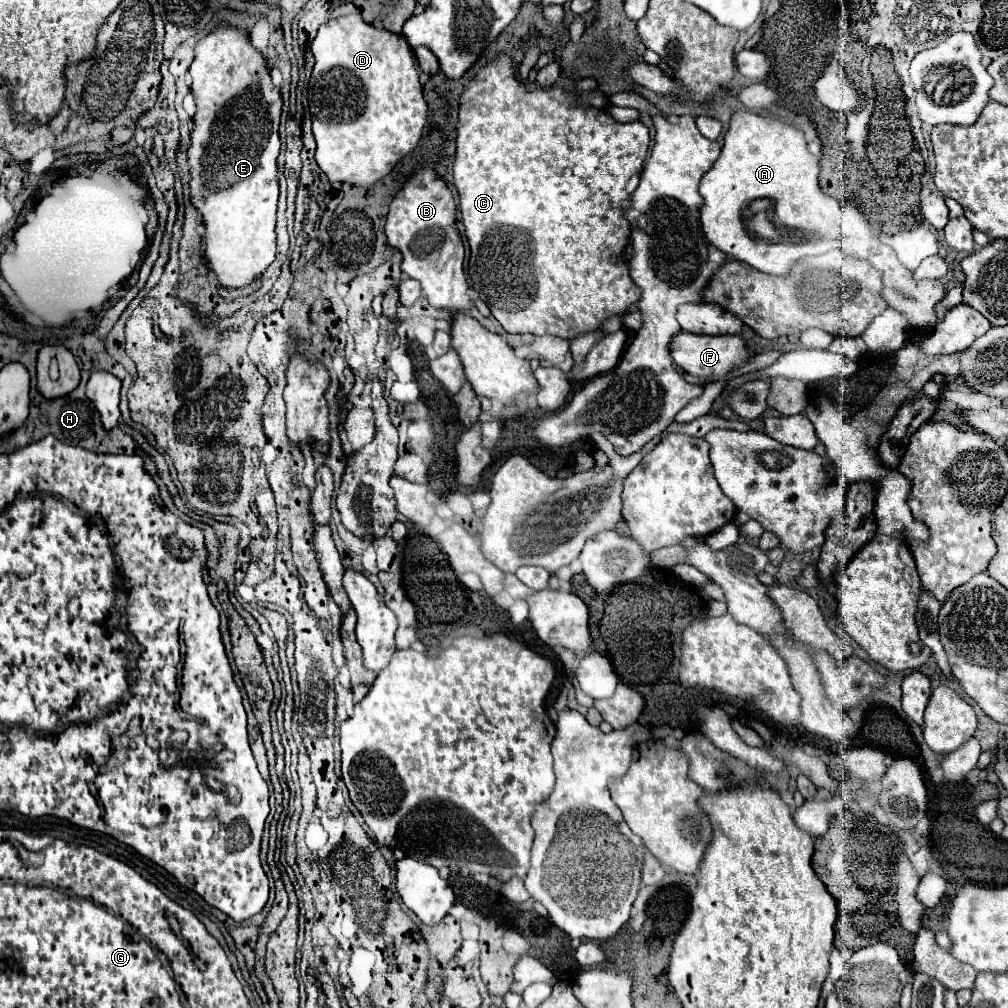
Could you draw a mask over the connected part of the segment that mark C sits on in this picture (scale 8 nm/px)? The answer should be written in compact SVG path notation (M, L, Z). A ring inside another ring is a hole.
M499 54L497 58L489 60L485 66L481 66L465 84L465 90L461 94L461 106L459 106L459 128L457 128L457 152L453 160L453 182L459 192L459 208L465 224L465 234L471 246L471 258L469 258L469 278L473 282L473 290L479 292L479 298L489 306L497 322L503 326L509 334L533 334L533 336L559 336L559 338L577 338L585 332L593 332L601 326L603 320L609 316L621 316L625 314L639 298L641 290L631 280L627 264L619 264L623 260L623 250L629 244L631 226L625 218L631 194L635 192L639 184L639 174L643 168L643 162L647 158L649 150L649 130L641 122L629 122L621 124L613 120L613 116L607 110L585 106L577 102L577 96L573 92L567 92L559 86L543 88L543 90L527 90L517 80L513 60L507 54Z

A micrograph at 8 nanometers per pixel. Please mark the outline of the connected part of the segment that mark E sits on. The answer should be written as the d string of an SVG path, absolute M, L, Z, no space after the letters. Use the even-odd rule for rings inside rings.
M219 26L195 46L195 60L189 68L197 114L193 118L191 144L187 150L191 174L191 204L201 212L205 224L205 266L221 288L237 290L257 280L275 260L275 212L279 198L277 156L279 156L279 116L281 94L275 90L265 58L251 46L249 38L231 26Z

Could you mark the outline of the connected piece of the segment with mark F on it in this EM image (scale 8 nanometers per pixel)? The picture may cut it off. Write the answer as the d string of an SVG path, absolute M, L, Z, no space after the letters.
M679 332L671 340L671 358L679 368L683 368L683 372L697 378L709 378L713 382L723 378L733 368L745 364L751 358L751 350L747 348L741 336L699 336L699 334Z

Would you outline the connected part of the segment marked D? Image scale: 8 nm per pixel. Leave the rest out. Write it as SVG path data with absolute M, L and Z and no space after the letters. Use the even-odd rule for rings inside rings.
M359 14L339 16L325 22L313 44L313 74L309 80L309 110L313 118L313 134L317 140L315 160L329 182L349 182L353 186L373 186L387 176L391 168L421 140L427 122L427 102L413 60L413 50L401 34L375 28Z

